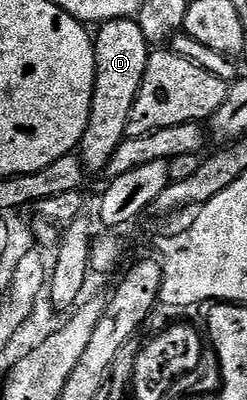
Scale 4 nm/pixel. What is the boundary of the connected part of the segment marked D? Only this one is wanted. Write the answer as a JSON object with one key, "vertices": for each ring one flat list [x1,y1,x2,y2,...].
{"vertices":[[113,18,101,23,93,35,94,44,94,91,90,105,90,119,84,128,84,136,80,143,80,157,83,167,94,174,101,175,112,160,112,152,120,148,120,144,128,137,126,129,132,116,132,108,136,104,136,96,140,92,140,84,144,80,144,72,148,68,148,60,152,53,149,42,144,40,144,32,140,32,140,24,134,18]]}

